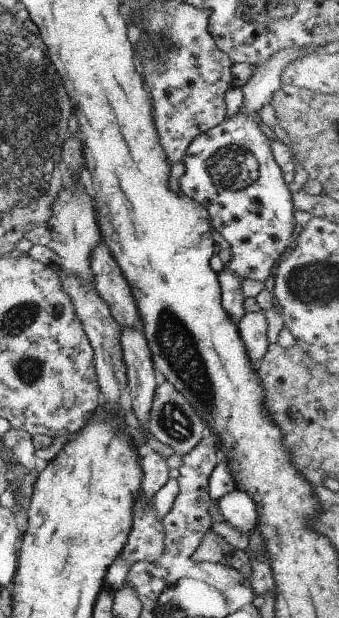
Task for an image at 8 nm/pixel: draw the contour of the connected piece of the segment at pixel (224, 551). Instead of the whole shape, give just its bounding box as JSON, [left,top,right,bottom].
[194,530,252,577]

